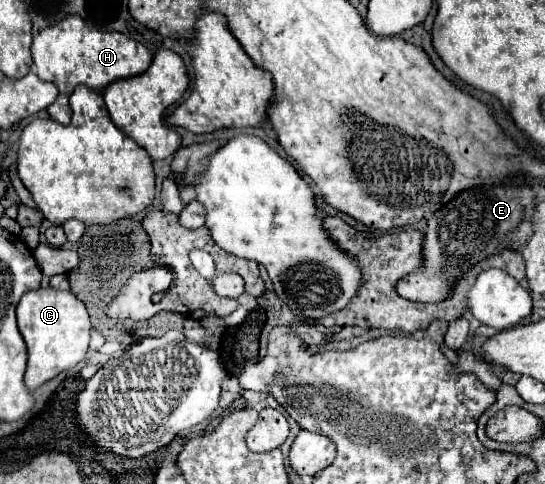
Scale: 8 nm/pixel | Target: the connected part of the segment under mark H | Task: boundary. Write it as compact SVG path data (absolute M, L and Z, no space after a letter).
M80 16L66 18L56 26L48 26L40 30L32 42L32 58L34 58L34 66L32 66L34 72L42 80L54 82L60 90L58 98L46 108L50 118L60 124L70 122L72 110L68 106L68 98L78 84L84 84L92 90L104 90L110 82L118 78L142 74L152 62L152 54L144 44L124 36L122 32L96 30L88 26Z

